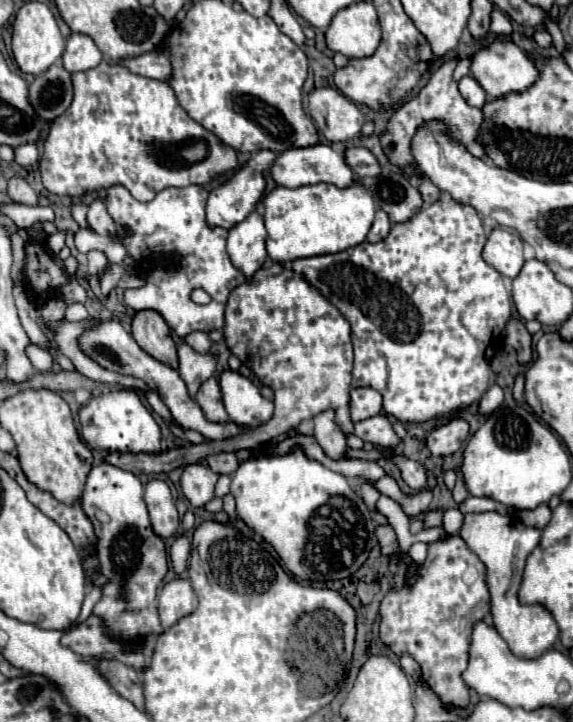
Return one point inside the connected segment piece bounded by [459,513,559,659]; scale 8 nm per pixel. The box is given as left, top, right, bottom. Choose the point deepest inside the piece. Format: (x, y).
(501, 542)

